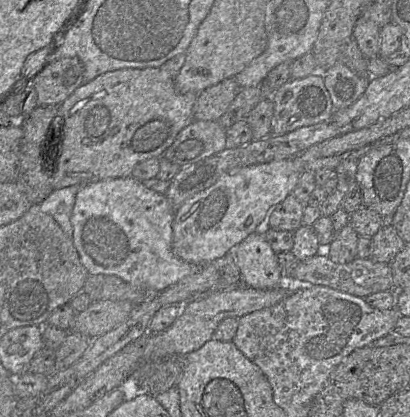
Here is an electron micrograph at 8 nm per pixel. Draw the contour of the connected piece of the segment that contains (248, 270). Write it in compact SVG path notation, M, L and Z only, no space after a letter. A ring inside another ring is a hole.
M257 231L248 235L233 249L235 261L240 270L240 284L256 289L272 289L280 284L283 269L264 235Z

